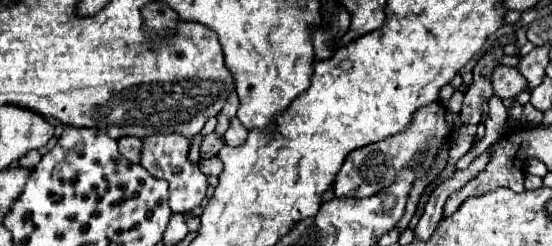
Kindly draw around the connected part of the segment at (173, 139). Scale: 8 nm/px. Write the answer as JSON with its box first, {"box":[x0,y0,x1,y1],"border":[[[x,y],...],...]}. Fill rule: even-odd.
{"box":[139,134,207,214],"border":[[[153,134],[143,138],[143,150],[139,164],[149,170],[155,178],[169,182],[169,206],[173,214],[189,214],[193,208],[201,204],[207,190],[207,176],[199,170],[199,164],[189,160],[191,142],[181,134]]]}

